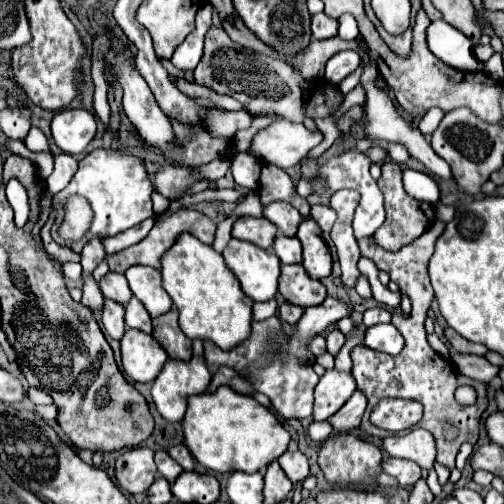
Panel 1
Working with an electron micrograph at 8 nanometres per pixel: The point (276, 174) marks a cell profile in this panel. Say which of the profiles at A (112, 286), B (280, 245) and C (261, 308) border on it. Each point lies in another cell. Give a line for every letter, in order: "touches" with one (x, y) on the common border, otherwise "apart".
A: apart
B: apart
C: apart

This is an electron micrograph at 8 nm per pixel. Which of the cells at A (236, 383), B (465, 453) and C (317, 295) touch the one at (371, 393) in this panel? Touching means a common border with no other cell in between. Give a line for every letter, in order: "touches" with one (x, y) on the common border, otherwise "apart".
A: apart
B: touches (459, 449)
C: apart

